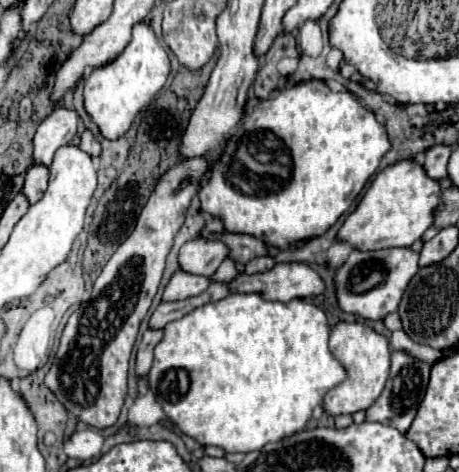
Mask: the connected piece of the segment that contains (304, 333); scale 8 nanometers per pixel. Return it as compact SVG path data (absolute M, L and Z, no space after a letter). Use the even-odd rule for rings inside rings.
M234 293L216 303L206 303L164 327L164 339L154 349L154 363L148 373L150 389L170 421L198 443L222 447L226 453L256 451L266 443L302 431L324 395L346 381L348 371L332 355L328 335L328 319L312 303L302 299L280 303L268 301L260 293ZM180 371L188 377L188 387L182 385Z

